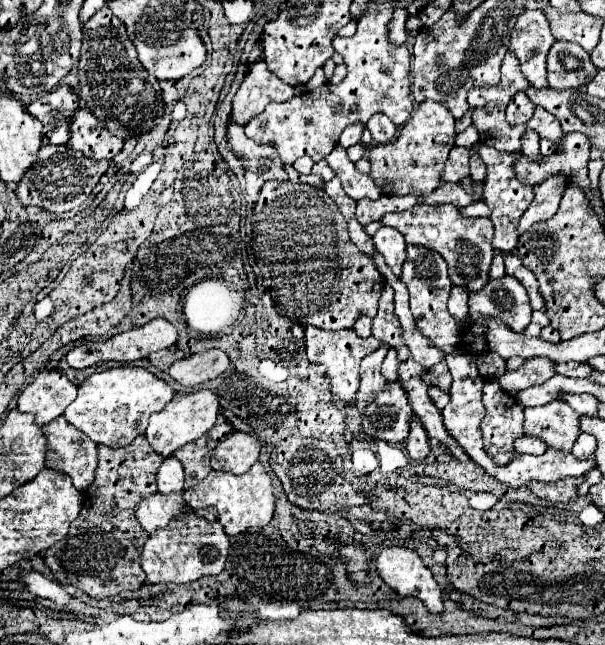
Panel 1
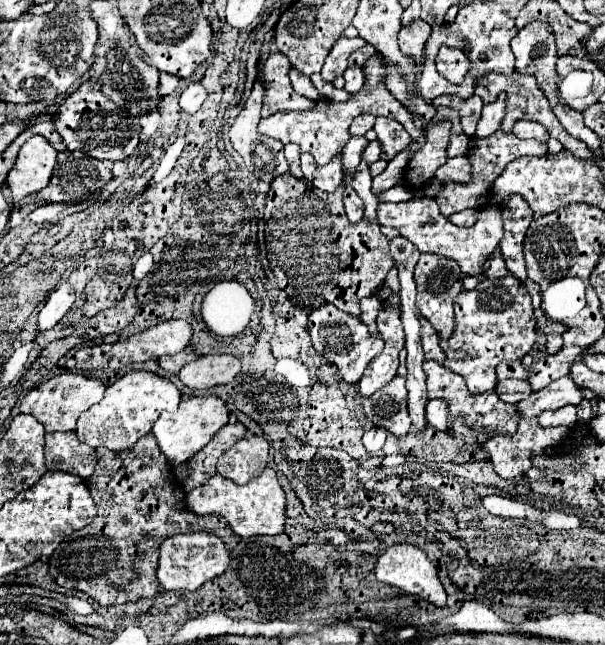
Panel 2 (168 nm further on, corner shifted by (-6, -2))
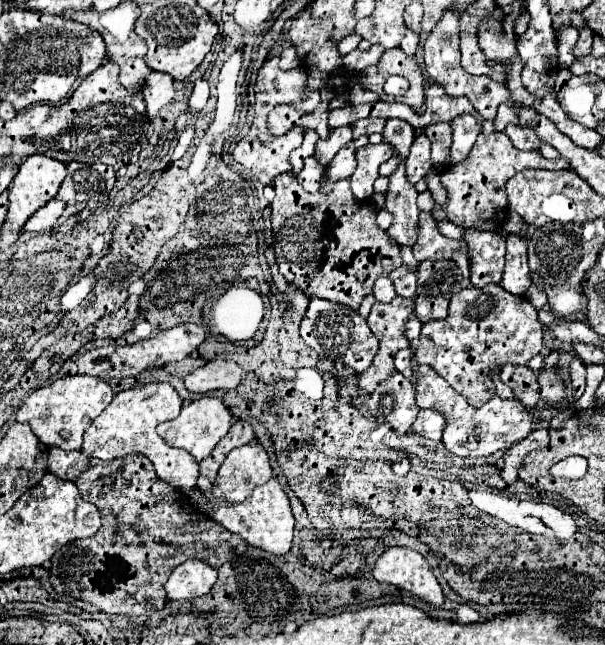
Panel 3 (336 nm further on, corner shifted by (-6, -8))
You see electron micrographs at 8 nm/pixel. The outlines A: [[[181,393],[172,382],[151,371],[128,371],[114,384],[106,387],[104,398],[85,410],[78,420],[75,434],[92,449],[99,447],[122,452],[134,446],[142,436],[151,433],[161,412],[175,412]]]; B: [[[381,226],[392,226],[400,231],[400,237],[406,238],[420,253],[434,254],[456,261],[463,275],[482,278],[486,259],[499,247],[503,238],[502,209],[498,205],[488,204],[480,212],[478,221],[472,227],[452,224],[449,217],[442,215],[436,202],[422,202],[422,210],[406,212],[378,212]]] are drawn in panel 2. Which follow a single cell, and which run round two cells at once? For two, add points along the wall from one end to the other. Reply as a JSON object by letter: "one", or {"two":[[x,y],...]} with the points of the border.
{"A":"one","B":"one"}

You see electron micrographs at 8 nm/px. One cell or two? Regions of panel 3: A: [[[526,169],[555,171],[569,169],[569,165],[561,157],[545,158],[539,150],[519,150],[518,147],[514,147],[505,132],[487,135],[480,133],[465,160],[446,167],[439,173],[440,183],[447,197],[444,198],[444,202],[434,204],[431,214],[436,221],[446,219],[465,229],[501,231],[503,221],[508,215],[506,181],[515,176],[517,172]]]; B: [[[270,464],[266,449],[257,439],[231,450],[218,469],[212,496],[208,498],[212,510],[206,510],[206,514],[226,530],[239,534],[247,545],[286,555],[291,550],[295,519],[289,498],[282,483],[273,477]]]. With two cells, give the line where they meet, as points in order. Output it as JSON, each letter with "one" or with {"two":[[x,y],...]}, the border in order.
{"A":"one","B":{"two":[[272,477],[260,483],[244,500],[230,502],[217,498],[210,504]]}}

